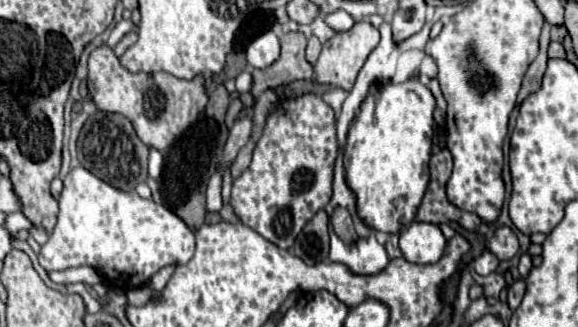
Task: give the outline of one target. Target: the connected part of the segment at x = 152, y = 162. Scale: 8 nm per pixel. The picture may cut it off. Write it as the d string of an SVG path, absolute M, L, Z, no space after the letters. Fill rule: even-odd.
M151 150L151 154L149 154L149 176L157 180L161 176L161 168L163 168L163 156L161 156L161 152Z

